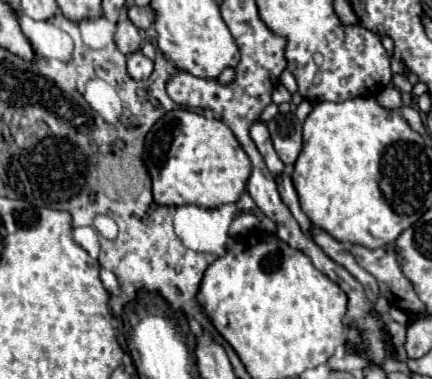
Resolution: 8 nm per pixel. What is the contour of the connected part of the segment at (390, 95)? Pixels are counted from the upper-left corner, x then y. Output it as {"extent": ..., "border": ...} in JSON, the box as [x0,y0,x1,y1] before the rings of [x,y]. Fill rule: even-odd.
{"extent":[375,85,403,109],"border":[[[387,85],[375,99],[377,99],[379,105],[383,105],[385,109],[399,109],[399,107],[403,105],[403,101],[401,101],[401,91],[395,89],[393,85]]]}

